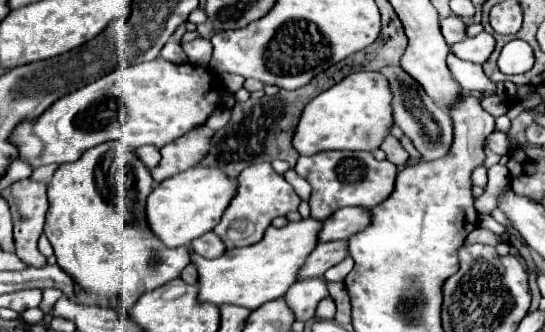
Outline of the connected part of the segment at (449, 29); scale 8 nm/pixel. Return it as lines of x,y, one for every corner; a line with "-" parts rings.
449,16
449,18
441,20
441,30
445,30
443,32
445,38
459,38
457,32
453,32
453,30
465,30
465,26
457,16

